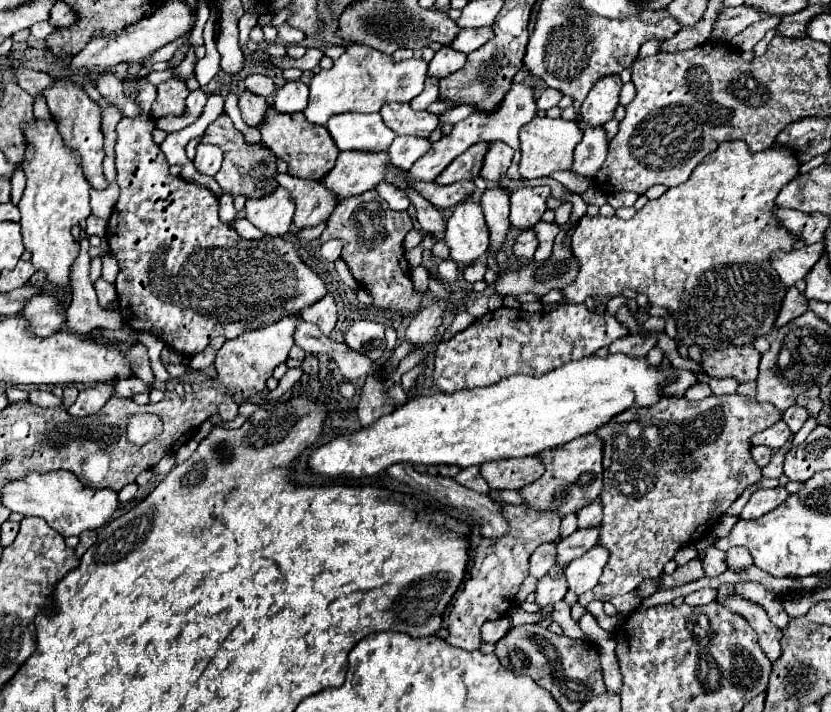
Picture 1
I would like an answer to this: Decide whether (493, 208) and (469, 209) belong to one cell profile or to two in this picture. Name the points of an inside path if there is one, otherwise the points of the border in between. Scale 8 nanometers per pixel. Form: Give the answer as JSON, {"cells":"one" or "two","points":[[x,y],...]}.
{"cells":"two","points":[[487,189],[482,194],[481,197],[481,205],[486,219],[486,224],[488,225],[490,233],[489,248],[487,253]]}

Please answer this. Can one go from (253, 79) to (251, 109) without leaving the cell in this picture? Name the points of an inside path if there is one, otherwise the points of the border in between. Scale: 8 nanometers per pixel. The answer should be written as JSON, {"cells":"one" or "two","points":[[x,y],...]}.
{"cells":"two","points":[[245,89],[248,90],[248,92],[252,92],[253,95],[263,96],[264,98],[271,100]]}

